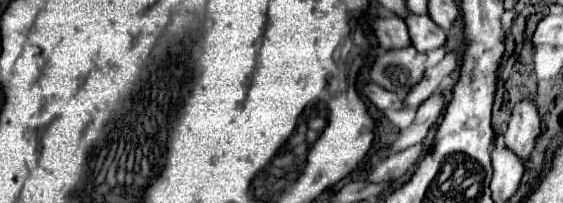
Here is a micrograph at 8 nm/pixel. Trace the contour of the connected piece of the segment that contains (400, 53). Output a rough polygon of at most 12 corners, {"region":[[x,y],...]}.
{"region":[[413,46],[375,58],[369,76],[403,98],[423,78],[427,56]]}

